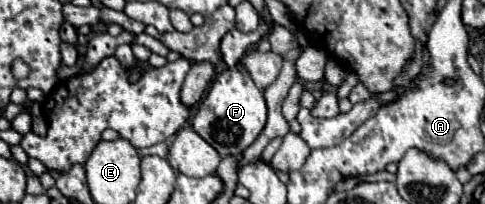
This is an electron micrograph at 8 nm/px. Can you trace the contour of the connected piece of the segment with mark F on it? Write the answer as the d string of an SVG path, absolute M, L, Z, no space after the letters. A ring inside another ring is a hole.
M226 69L216 75L206 99L200 103L198 113L192 121L196 133L202 133L214 149L218 149L220 157L238 155L246 147L250 147L266 123L266 101L264 93L254 85L252 77L246 71Z

